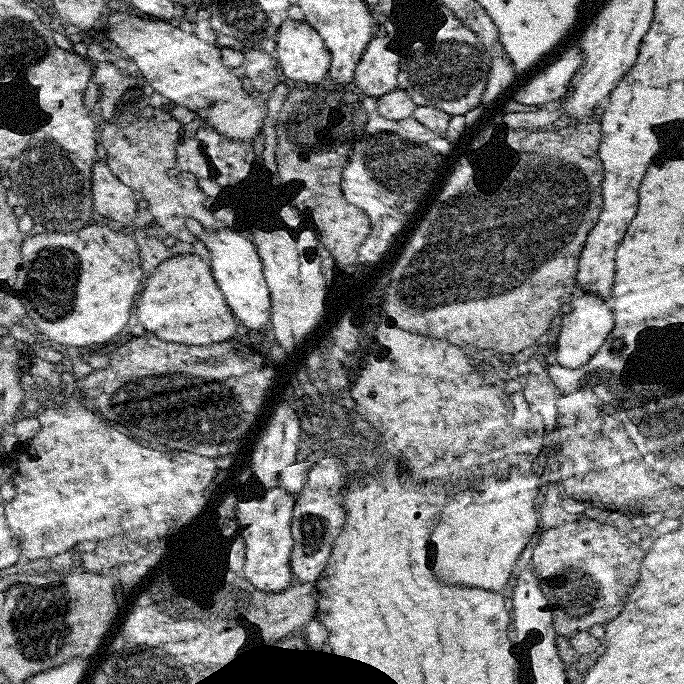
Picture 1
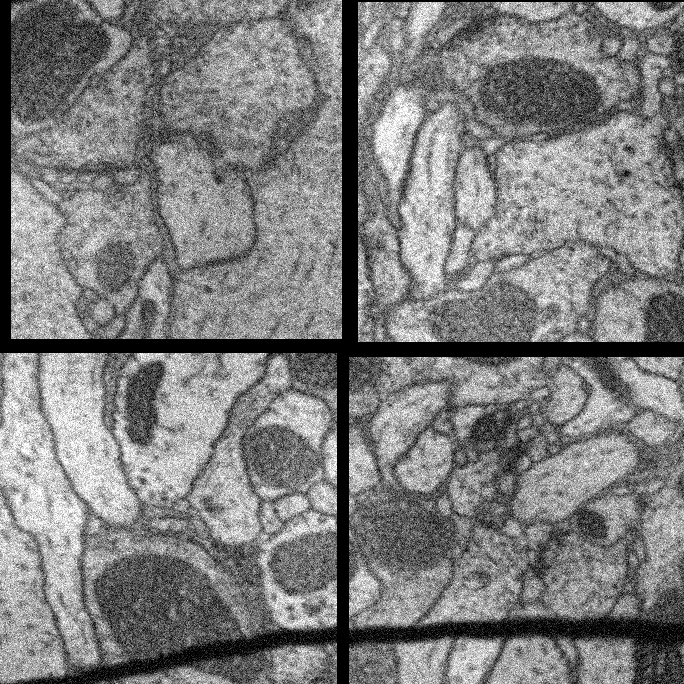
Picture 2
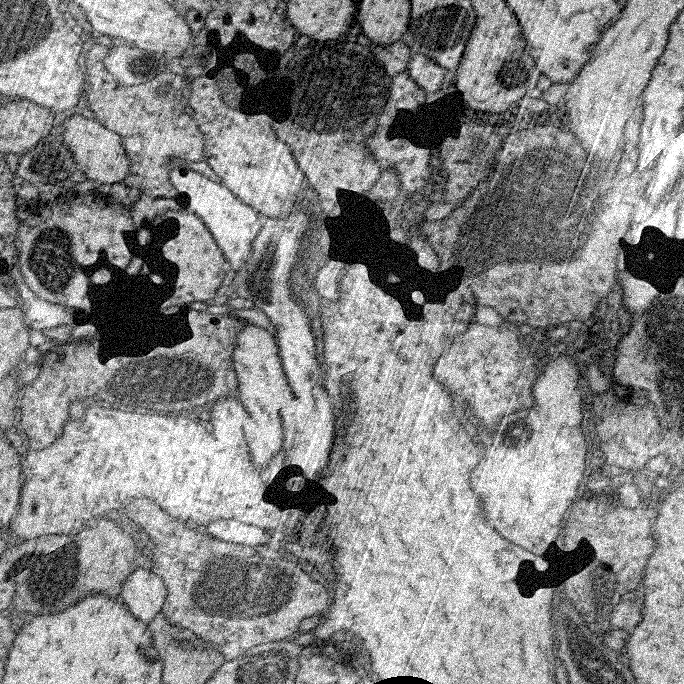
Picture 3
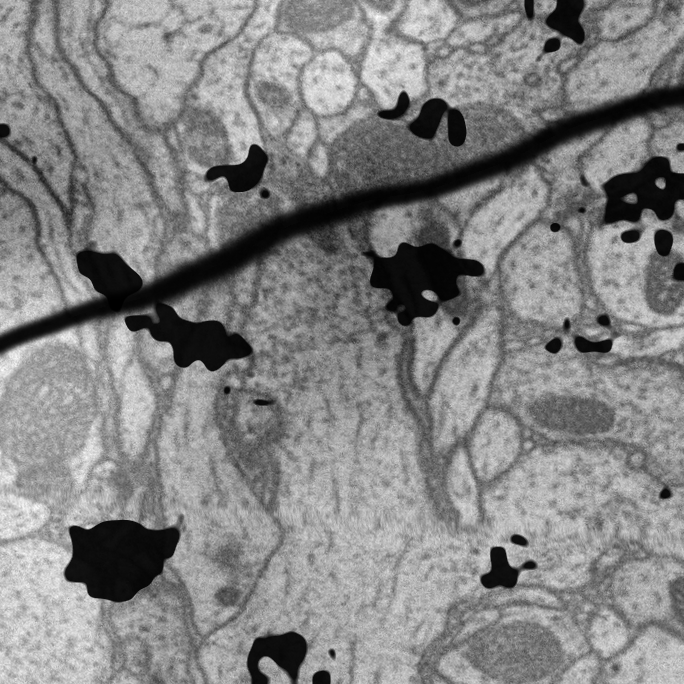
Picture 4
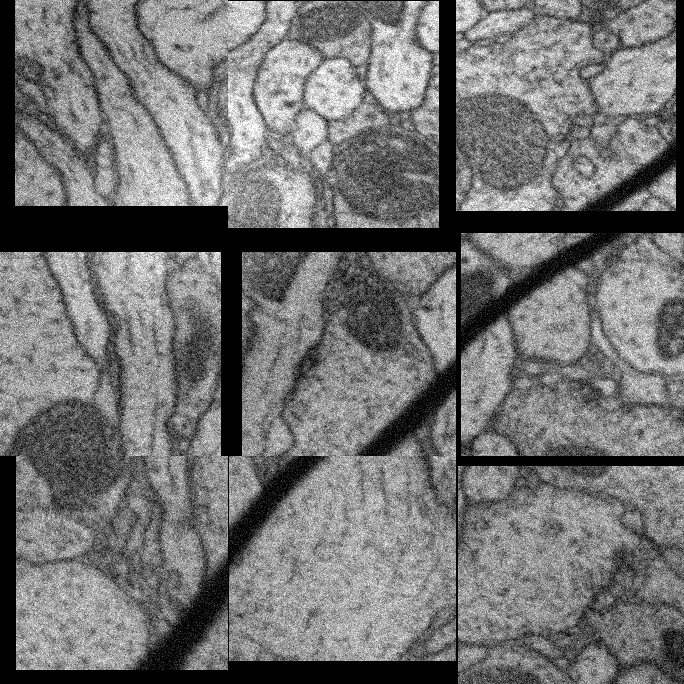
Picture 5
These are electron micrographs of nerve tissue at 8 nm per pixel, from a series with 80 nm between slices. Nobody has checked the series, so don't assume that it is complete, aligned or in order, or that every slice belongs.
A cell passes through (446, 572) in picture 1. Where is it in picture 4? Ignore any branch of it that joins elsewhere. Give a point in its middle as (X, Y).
(215, 534)

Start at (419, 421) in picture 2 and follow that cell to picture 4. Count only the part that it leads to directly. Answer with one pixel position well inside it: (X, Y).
(428, 16)

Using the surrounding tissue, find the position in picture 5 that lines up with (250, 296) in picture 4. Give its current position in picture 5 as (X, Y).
(298, 385)

